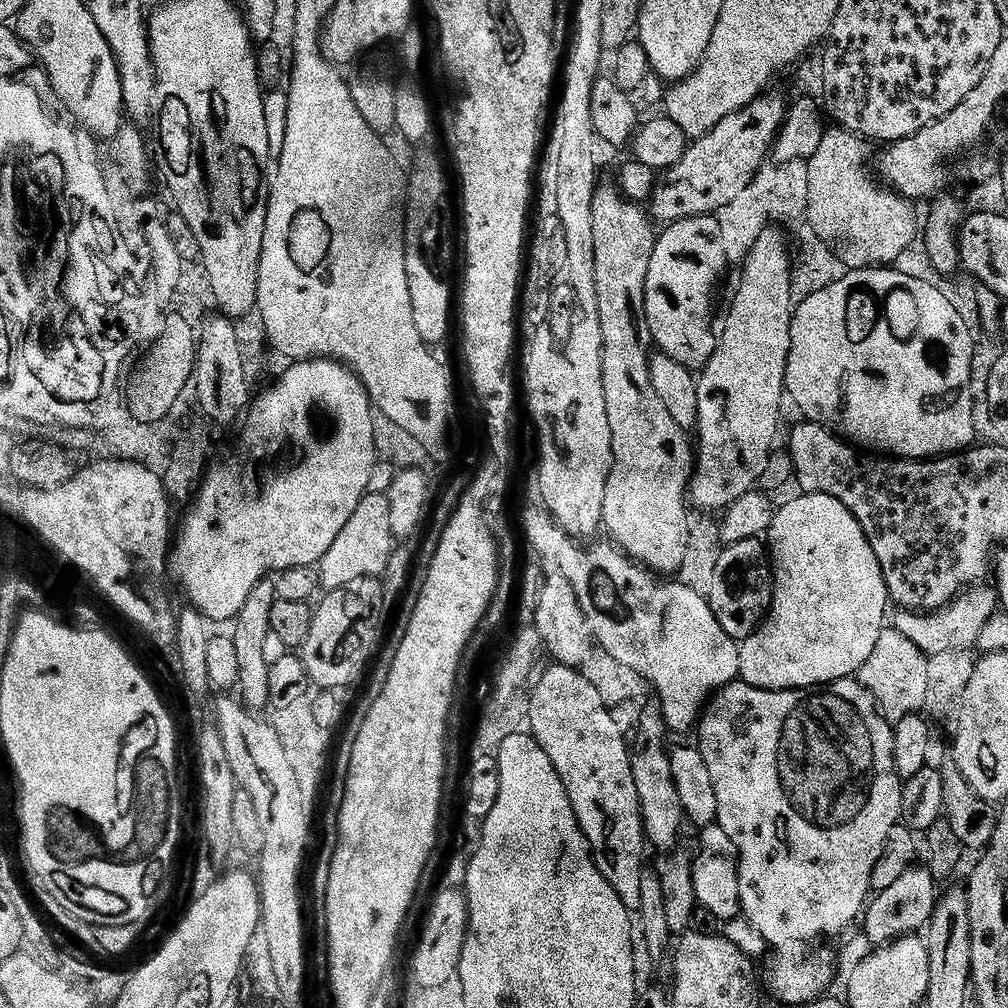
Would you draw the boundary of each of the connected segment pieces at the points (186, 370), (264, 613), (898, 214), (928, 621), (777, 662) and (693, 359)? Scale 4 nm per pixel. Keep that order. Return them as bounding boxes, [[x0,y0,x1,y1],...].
[[132,315,196,426],[230,578,276,710],[807,128,920,271],[892,585,998,657],[739,494,890,692],[644,215,730,370]]

